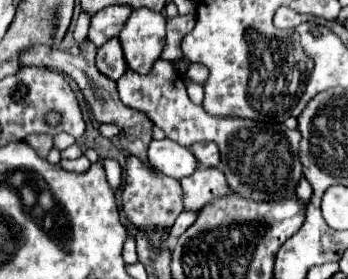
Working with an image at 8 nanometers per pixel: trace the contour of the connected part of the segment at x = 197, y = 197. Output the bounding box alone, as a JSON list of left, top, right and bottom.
[180,167,230,213]

